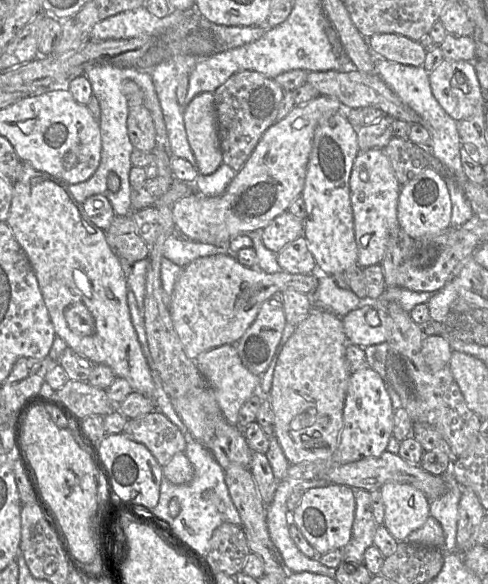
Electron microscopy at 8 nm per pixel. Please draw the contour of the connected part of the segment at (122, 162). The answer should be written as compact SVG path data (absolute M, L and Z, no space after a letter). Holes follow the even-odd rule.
M102 64L91 67L86 71L85 75L91 83L93 95L97 98L101 109L99 119L102 142L101 159L97 170L88 180L70 185L69 190L72 196L82 204L90 196L97 194L104 195L110 201L115 216L127 216L133 212L130 199L132 186L129 181L129 173L132 168L130 157L134 147L128 135L127 118L129 107L128 99L122 93L122 82L125 79L130 79L143 91L143 105L150 111L155 124L156 144L170 157L173 157L161 105L151 79L150 71ZM110 172L116 173L120 178L121 184L117 192L107 190L107 176Z

